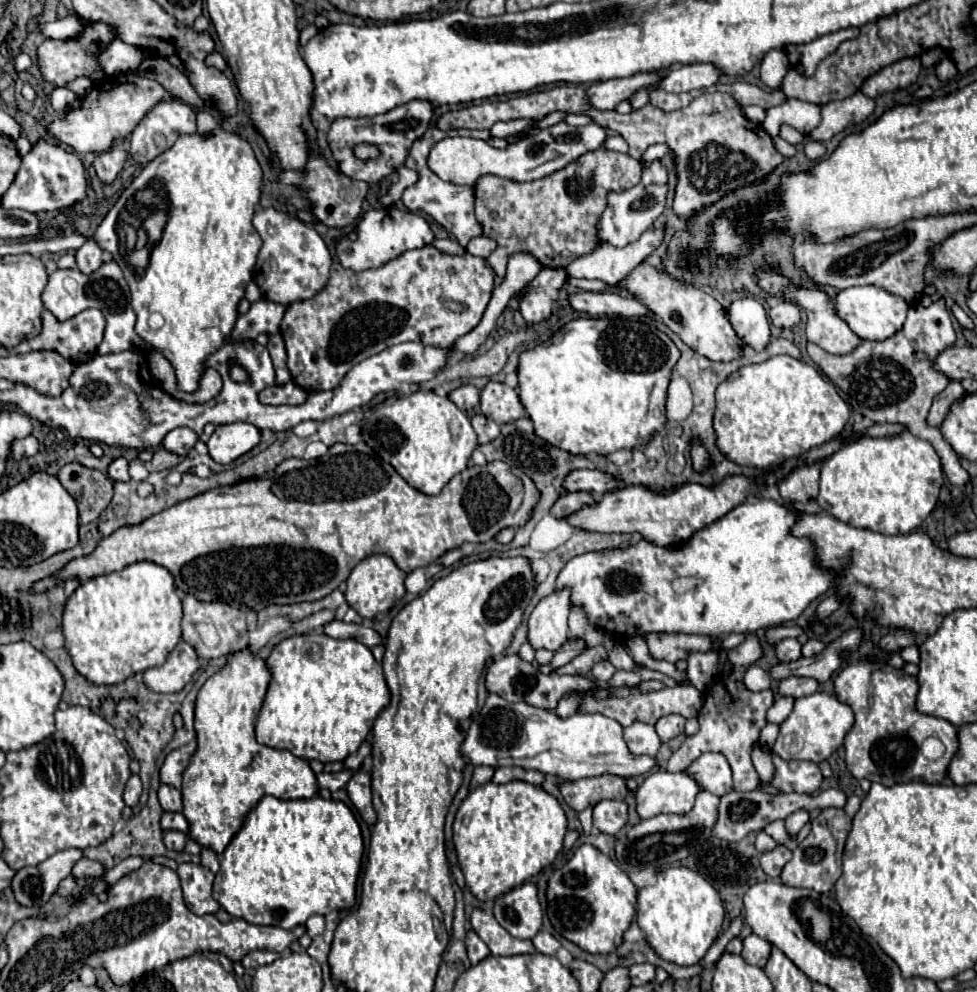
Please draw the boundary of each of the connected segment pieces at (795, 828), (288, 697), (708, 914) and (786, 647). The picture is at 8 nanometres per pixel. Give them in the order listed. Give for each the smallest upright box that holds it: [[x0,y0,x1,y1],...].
[[785,811,809,833],[257,635,389,763],[637,867,725,965],[777,639,801,663]]

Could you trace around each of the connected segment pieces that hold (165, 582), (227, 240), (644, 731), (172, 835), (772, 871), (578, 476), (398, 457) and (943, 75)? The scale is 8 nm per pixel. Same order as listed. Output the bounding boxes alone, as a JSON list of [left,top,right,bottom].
[[63,561,183,685],[93,129,263,393],[623,723,661,757],[163,831,187,851],[759,845,791,879],[565,471,621,495],[361,389,479,495],[935,57,957,81]]

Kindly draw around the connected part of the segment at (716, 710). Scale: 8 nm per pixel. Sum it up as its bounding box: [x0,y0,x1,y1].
[667,633,775,791]

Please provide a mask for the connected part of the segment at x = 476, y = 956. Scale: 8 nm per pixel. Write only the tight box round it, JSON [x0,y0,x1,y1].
[465,931,489,965]

